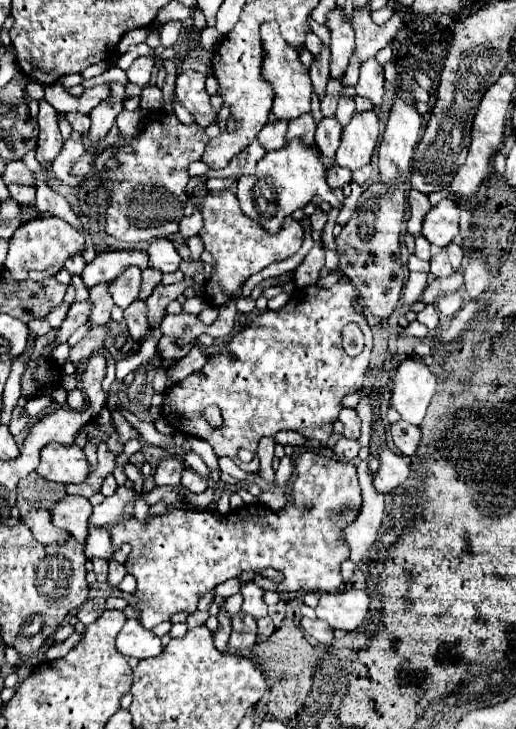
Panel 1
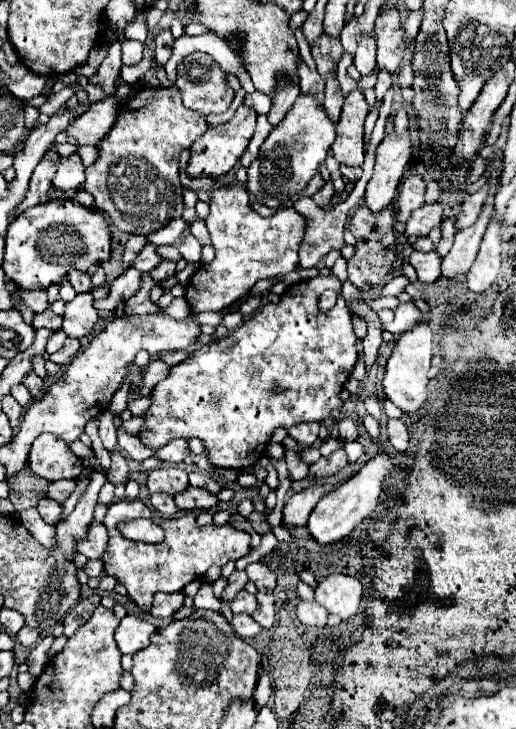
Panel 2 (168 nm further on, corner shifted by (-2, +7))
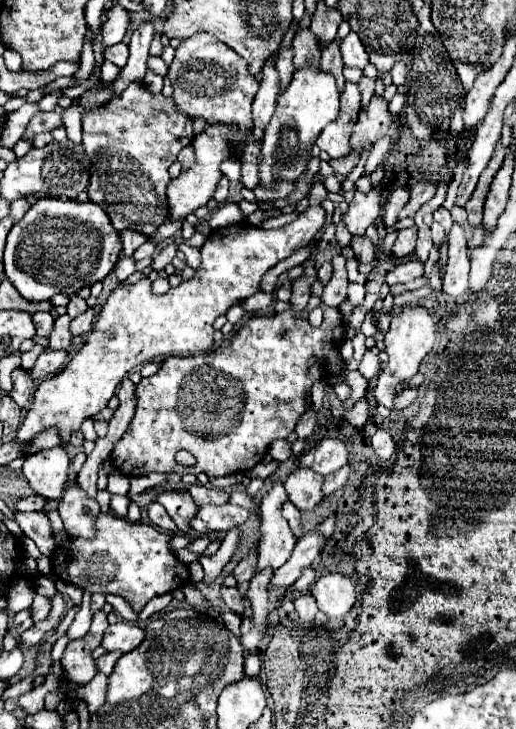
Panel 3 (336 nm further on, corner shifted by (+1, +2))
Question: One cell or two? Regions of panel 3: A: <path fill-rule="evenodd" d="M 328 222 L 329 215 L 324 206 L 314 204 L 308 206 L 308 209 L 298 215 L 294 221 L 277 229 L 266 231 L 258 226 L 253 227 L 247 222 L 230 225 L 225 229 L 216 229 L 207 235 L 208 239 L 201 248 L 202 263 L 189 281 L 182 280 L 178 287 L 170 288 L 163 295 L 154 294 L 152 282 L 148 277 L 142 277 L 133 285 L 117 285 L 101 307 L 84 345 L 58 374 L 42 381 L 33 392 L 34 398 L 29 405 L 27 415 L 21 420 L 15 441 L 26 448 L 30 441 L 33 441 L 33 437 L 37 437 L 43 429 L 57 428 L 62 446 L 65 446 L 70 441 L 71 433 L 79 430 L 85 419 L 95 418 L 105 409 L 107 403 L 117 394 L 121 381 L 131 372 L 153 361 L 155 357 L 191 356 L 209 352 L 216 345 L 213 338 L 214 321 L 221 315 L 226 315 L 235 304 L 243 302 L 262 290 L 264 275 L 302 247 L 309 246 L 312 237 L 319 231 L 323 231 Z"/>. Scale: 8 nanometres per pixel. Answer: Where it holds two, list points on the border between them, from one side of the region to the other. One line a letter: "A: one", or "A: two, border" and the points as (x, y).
A: one

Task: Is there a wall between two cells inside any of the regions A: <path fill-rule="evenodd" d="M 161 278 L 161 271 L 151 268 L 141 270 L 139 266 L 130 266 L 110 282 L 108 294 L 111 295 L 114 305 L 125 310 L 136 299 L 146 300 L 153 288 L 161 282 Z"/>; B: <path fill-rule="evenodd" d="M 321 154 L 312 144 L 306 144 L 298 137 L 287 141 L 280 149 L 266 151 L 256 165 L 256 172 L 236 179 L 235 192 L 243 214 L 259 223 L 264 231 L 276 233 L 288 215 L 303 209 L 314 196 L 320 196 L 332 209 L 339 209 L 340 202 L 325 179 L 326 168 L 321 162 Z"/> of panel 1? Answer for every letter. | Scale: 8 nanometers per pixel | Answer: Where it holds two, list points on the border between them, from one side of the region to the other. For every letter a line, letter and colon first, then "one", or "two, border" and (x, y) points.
A: two, border (142, 270), (140, 284), (138, 298)
B: one

